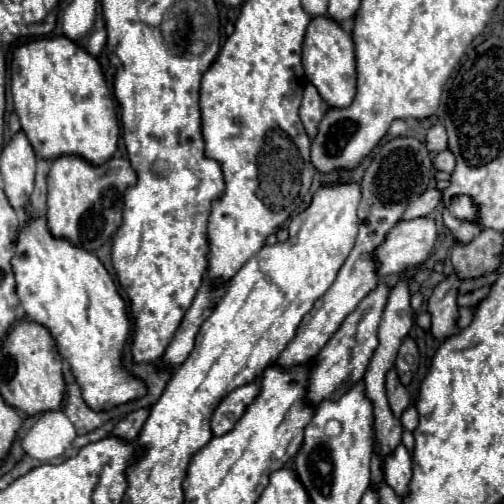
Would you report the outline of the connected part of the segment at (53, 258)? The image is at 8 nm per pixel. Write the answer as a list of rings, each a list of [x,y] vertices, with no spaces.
[[[24,208],[24,222],[18,232],[12,268],[16,276],[18,298],[26,310],[26,316],[50,330],[52,338],[60,348],[60,354],[68,360],[70,370],[82,388],[82,398],[86,400],[88,406],[92,406],[92,410],[108,410],[112,406],[124,404],[128,400],[134,400],[146,394],[146,386],[142,384],[142,380],[130,376],[120,366],[124,342],[130,332],[126,304],[118,294],[112,276],[108,274],[108,270],[102,266],[102,262],[96,258],[94,252],[74,246],[68,238],[52,236],[48,230],[46,216],[32,218],[28,214],[28,208]]]

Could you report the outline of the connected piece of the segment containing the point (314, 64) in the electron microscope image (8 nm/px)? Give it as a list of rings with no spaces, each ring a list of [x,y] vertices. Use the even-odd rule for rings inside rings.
[[[314,16],[306,30],[304,40],[304,70],[306,78],[318,88],[320,96],[328,106],[344,108],[352,102],[356,94],[356,62],[354,62],[354,42],[340,24],[326,16]]]

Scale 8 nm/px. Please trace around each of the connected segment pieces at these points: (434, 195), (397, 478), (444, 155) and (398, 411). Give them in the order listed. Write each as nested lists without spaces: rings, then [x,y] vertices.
[[[426,190],[418,200],[410,202],[406,206],[406,212],[404,212],[404,220],[414,220],[414,218],[420,218],[420,216],[428,216],[436,204],[440,202],[440,192],[438,190]]]
[[[400,444],[386,460],[384,460],[384,478],[386,484],[396,492],[398,498],[406,498],[410,494],[410,478],[412,478],[412,458],[404,444]]]
[[[442,150],[442,152],[434,158],[434,168],[440,170],[440,172],[452,174],[452,172],[454,172],[454,158],[452,158],[452,152],[450,152],[450,150]]]
[[[394,368],[388,372],[386,376],[386,394],[388,394],[388,402],[390,402],[390,410],[396,418],[402,416],[402,412],[408,408],[410,404],[410,396],[406,392],[406,388],[400,384]]]

